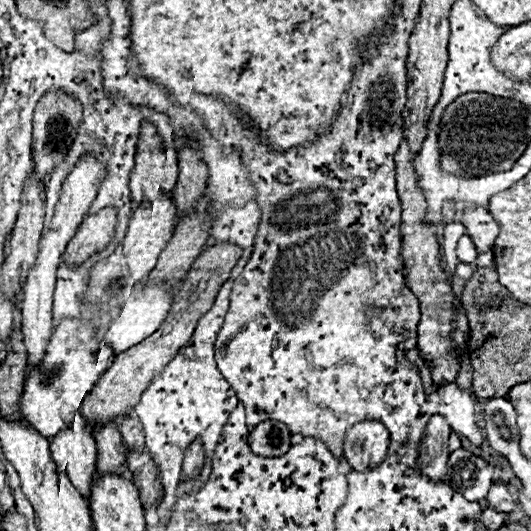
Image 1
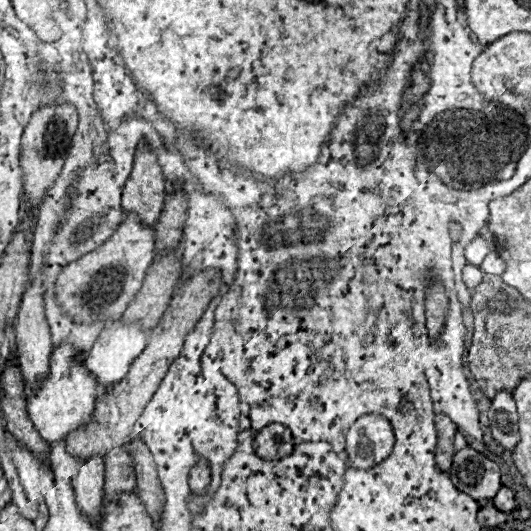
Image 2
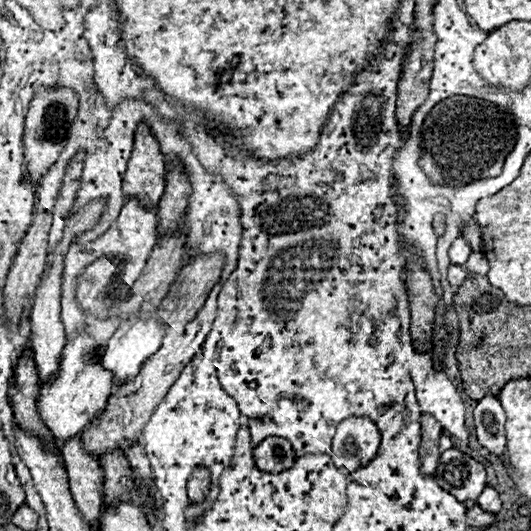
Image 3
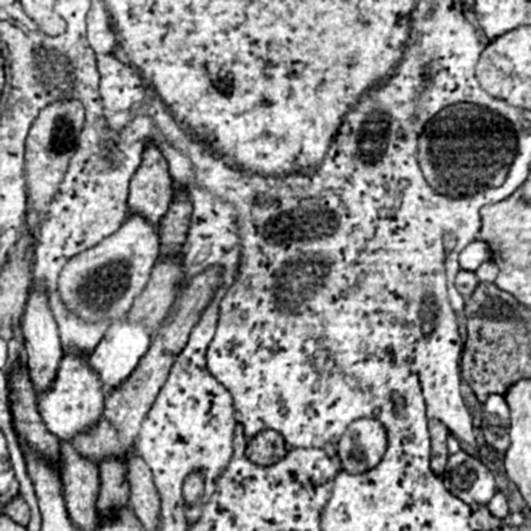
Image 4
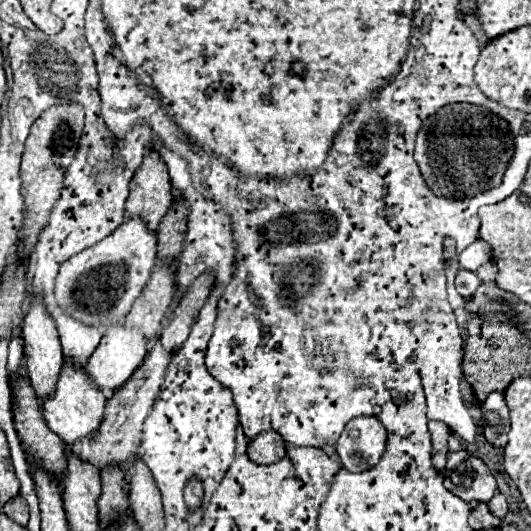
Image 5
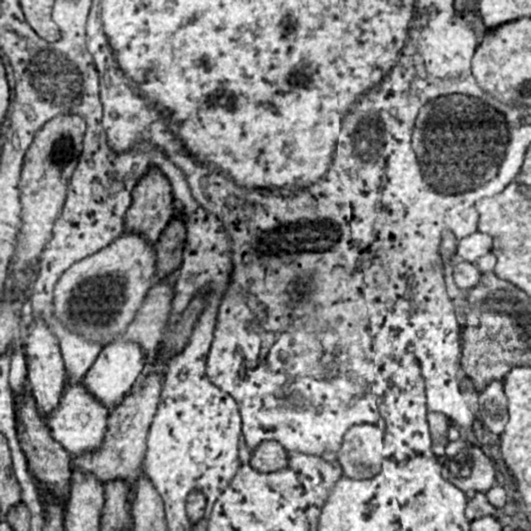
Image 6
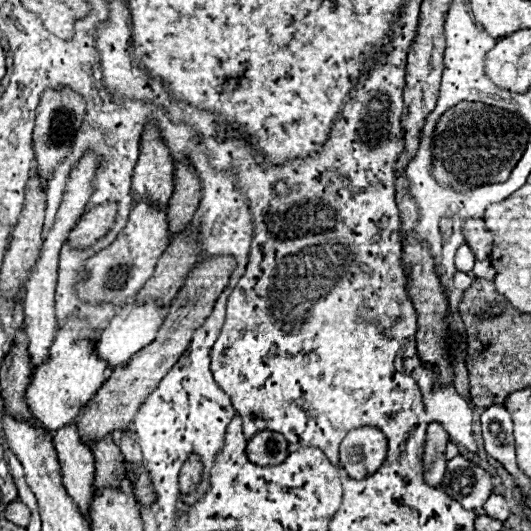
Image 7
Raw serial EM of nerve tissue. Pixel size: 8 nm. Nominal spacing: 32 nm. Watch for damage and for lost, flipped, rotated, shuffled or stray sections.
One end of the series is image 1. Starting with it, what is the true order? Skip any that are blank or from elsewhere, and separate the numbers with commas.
1, 7, 3, 2, 4, 5, 6

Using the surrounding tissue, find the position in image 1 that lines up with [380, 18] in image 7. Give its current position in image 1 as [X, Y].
[383, 9]

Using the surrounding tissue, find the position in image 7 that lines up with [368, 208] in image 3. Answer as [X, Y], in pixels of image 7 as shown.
[375, 215]

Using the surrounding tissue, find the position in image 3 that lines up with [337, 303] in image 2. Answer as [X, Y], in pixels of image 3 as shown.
[323, 302]

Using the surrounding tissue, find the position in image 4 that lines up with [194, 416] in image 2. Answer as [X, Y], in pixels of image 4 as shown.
[187, 422]

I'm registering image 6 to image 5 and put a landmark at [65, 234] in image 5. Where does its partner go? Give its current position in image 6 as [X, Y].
[67, 243]

